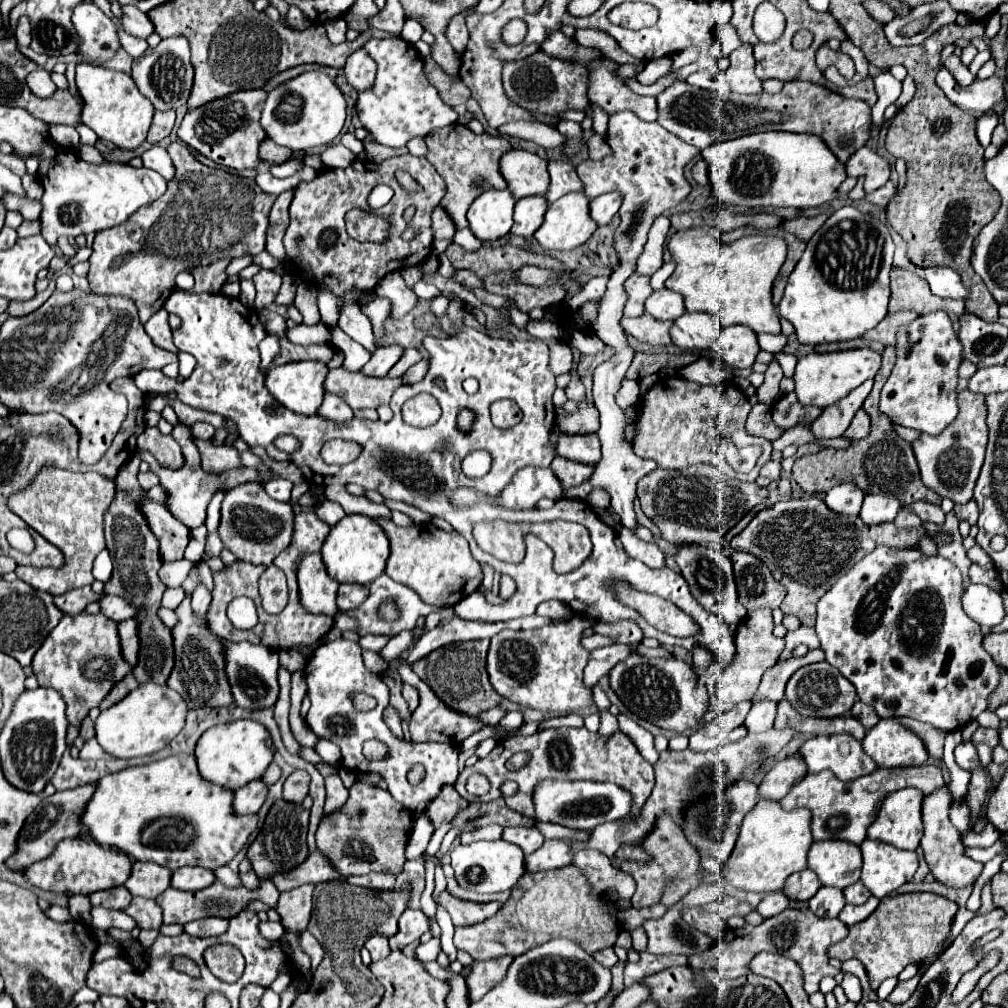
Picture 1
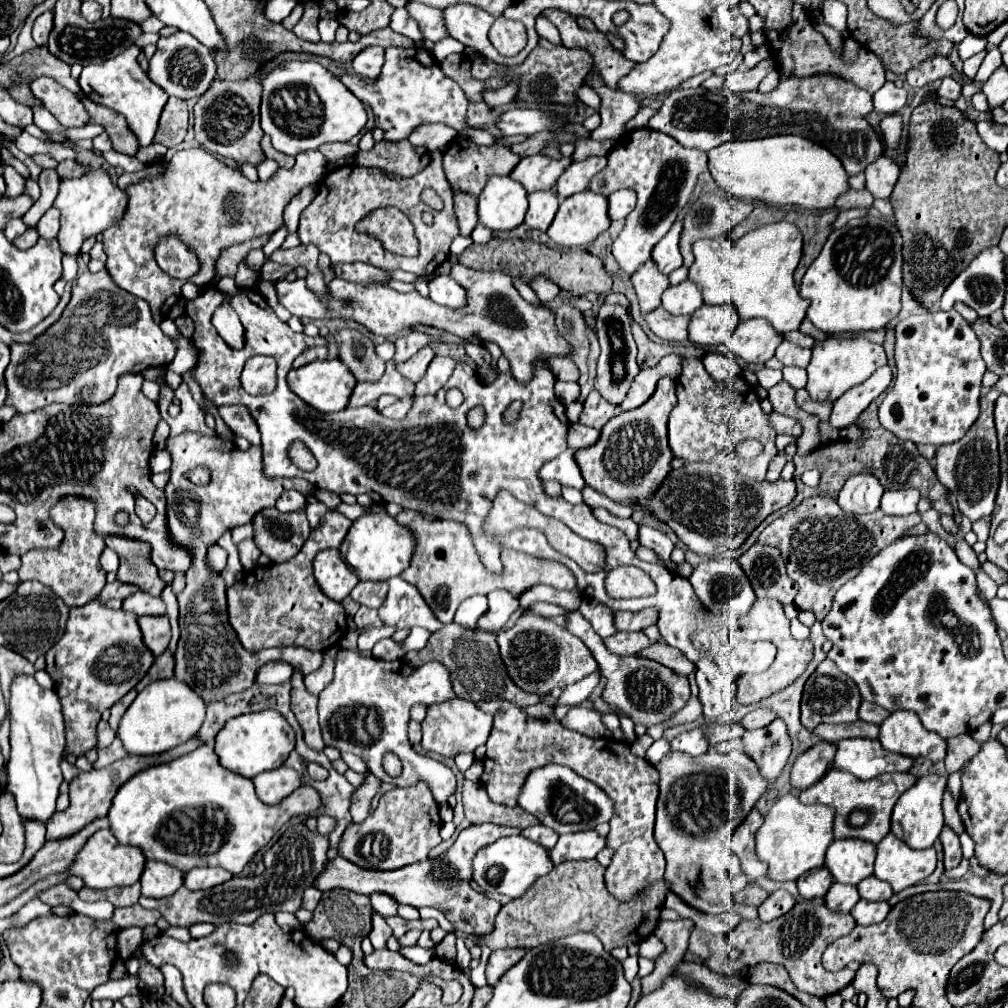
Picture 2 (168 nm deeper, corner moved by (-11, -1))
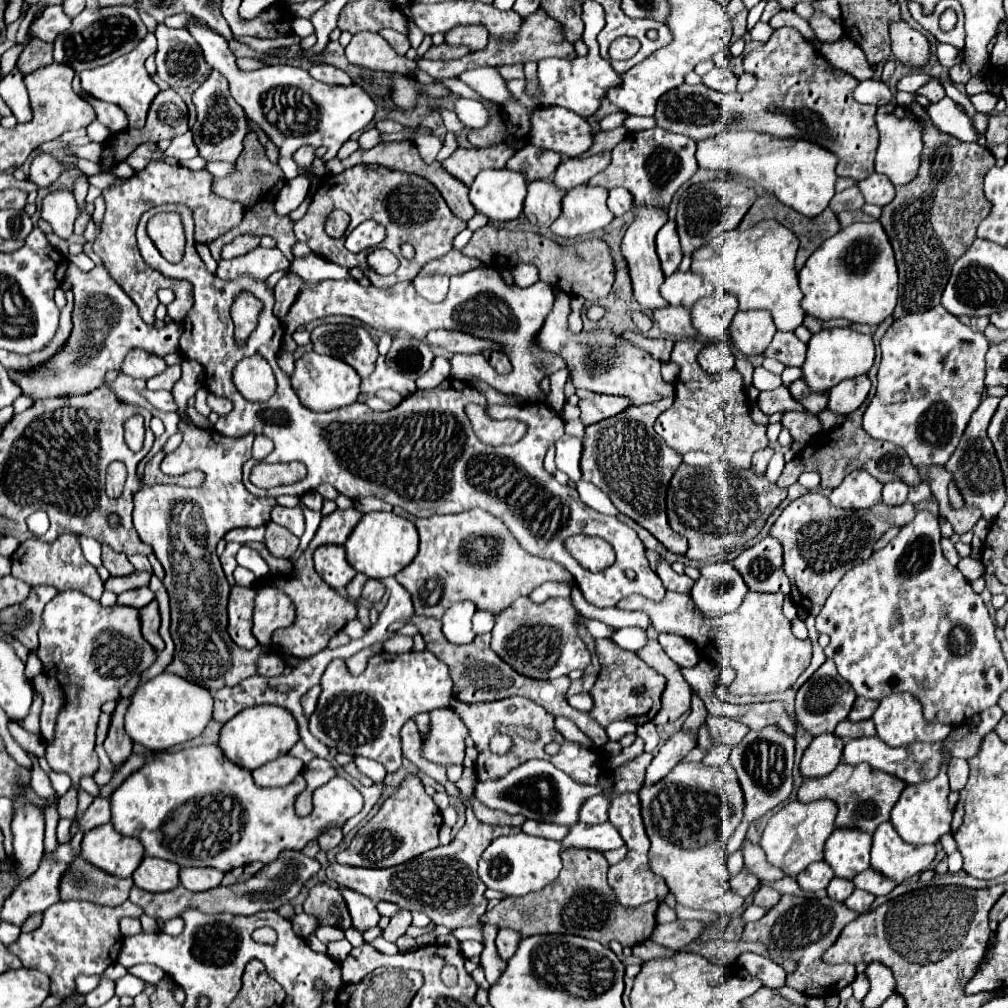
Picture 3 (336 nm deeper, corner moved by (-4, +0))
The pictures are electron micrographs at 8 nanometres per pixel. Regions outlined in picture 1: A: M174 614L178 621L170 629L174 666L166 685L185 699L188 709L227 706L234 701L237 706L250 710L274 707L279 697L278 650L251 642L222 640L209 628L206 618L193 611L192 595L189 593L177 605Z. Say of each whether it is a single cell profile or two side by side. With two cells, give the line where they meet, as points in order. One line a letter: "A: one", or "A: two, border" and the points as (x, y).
A: two, border (223, 640), (226, 677), (234, 700)

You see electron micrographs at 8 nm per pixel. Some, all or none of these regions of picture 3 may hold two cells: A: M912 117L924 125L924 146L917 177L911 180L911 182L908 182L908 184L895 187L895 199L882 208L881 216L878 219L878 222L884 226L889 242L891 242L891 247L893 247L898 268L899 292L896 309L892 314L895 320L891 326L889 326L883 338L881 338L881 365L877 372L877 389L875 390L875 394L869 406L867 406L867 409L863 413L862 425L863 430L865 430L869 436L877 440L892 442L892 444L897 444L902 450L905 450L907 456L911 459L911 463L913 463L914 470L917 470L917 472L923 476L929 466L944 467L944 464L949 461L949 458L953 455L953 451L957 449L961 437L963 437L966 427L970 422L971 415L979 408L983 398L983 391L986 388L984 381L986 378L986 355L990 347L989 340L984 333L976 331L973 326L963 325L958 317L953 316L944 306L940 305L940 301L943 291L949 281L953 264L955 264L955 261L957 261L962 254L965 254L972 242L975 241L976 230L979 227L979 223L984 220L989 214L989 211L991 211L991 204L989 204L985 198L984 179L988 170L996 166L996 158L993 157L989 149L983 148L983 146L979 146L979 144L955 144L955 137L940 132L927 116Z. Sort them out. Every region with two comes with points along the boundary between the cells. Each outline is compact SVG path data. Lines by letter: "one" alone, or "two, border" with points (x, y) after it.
A: two, border (939, 305), (934, 305), (922, 312), (907, 313), (895, 319)

